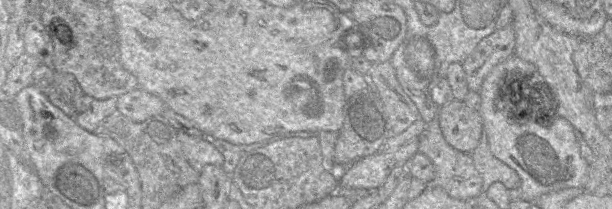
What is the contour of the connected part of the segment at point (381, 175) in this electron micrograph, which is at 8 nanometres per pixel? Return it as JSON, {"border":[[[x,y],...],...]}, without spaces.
{"border":[[[418,139],[389,153],[375,153],[338,169],[340,188],[377,190],[397,166],[406,165],[418,152]]]}

